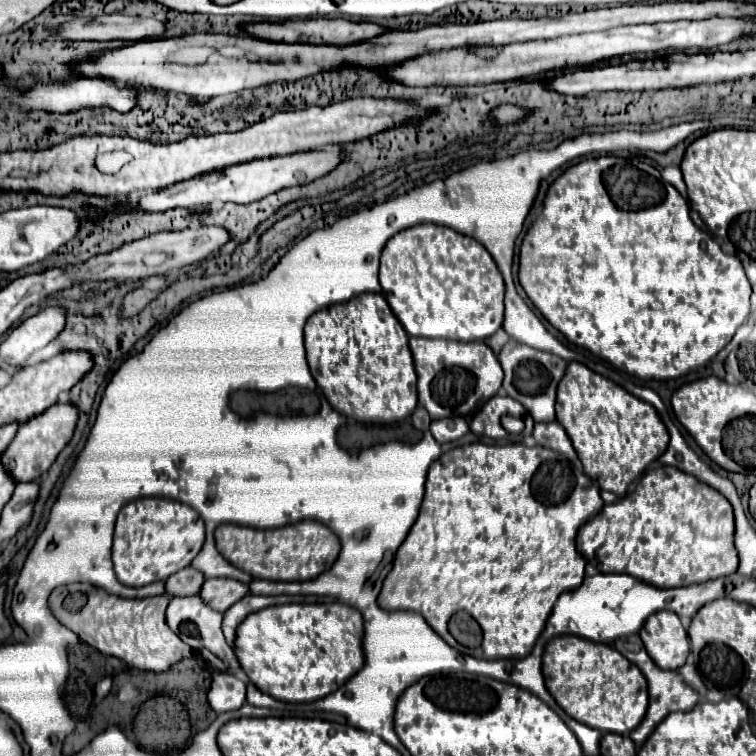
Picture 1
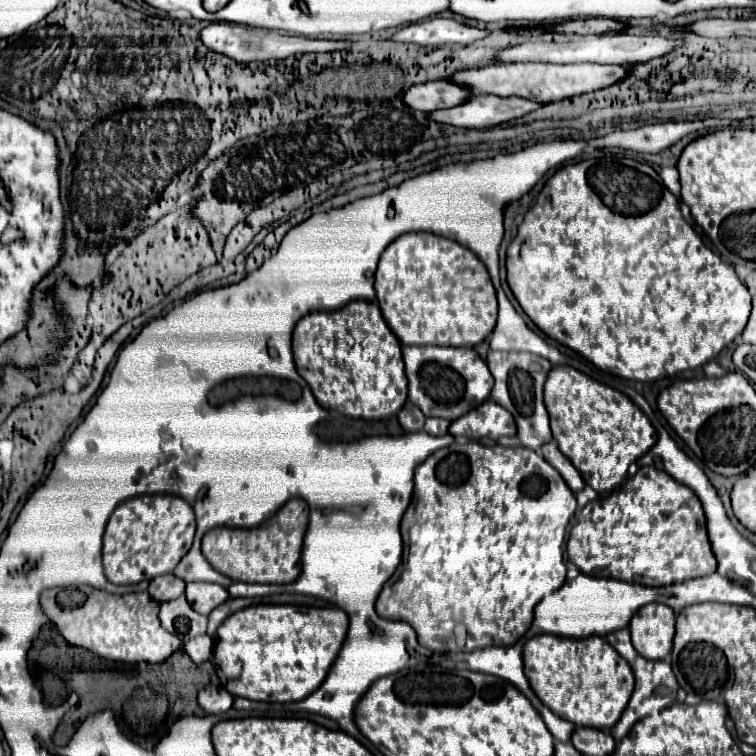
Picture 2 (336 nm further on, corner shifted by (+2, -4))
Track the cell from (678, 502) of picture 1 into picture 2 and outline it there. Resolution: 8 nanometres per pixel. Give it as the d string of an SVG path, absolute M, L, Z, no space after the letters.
M640 467L638 473L628 477L620 489L586 503L586 507L576 513L576 523L570 529L566 551L570 563L586 575L612 577L646 587L666 587L716 571L716 559L706 535L706 517L698 497L692 489L674 481L668 473L656 467Z

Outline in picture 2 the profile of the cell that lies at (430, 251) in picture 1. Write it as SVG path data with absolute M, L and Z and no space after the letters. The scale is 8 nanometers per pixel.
M406 233L380 257L374 278L380 311L402 345L474 347L484 341L498 313L496 291L482 261L452 239Z

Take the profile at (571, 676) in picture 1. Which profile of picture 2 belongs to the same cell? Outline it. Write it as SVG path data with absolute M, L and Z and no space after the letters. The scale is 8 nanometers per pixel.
M540 633L524 647L524 669L536 697L574 725L610 729L622 715L634 689L630 665L604 641L604 637L566 639Z

